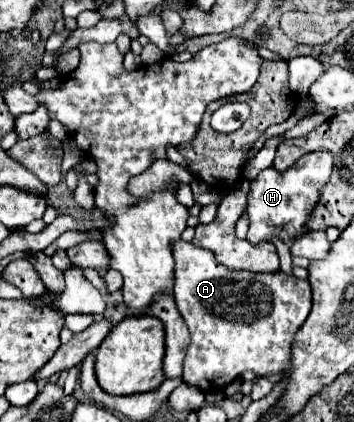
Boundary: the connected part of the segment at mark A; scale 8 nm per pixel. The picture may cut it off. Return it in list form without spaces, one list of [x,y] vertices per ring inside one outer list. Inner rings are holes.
[[[182,239],[172,249],[176,257],[174,299],[192,335],[184,359],[184,383],[208,393],[226,387],[244,371],[252,371],[258,377],[286,373],[294,335],[312,305],[308,281],[282,271],[234,273],[216,261],[212,251]]]

